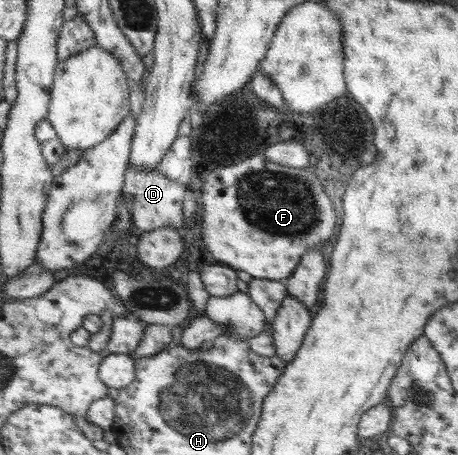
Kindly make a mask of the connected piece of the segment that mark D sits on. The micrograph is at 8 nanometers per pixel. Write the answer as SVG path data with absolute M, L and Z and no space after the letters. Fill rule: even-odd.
M128 166L125 173L125 186L122 190L125 200L133 212L133 222L139 233L157 230L163 227L175 227L180 230L184 219L184 202L188 194L187 186L179 181L171 180L165 173L157 170L136 170Z

